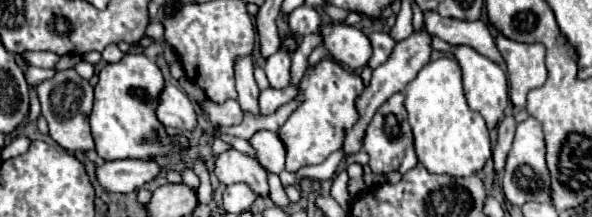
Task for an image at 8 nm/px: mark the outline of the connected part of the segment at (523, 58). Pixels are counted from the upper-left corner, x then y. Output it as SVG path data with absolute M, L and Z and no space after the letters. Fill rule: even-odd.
M498 32L496 36L496 46L506 60L510 100L516 108L524 108L526 94L534 88L540 88L548 76L544 66L544 46L514 42L502 32Z

